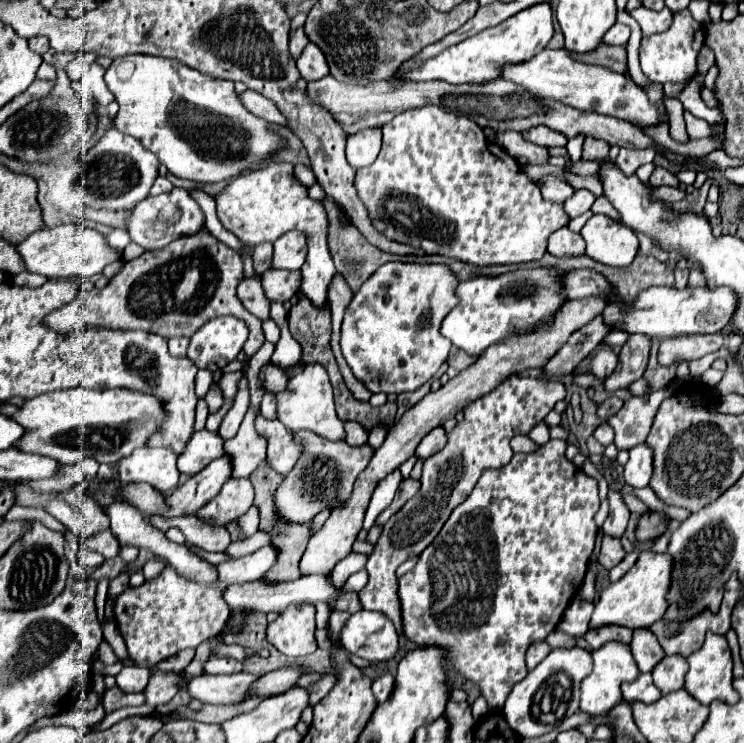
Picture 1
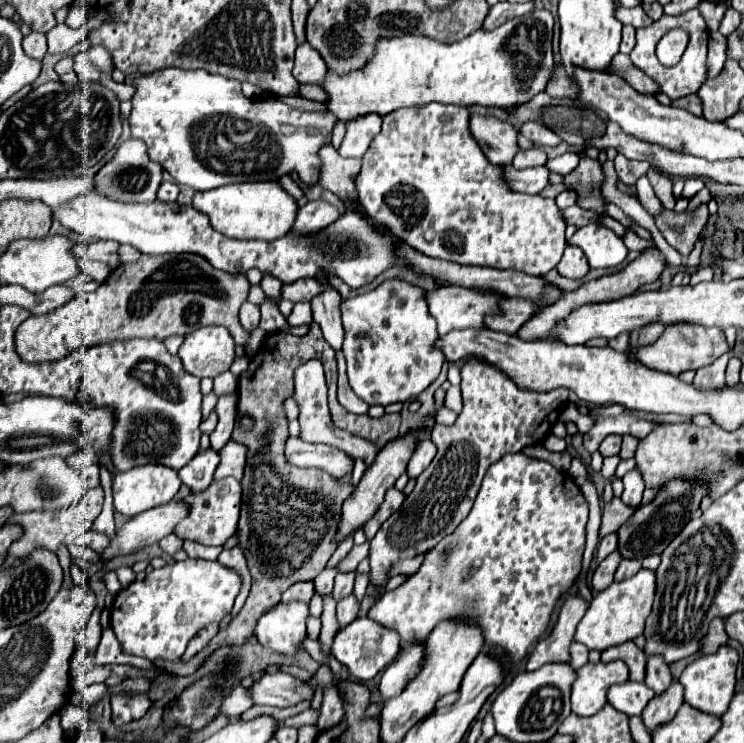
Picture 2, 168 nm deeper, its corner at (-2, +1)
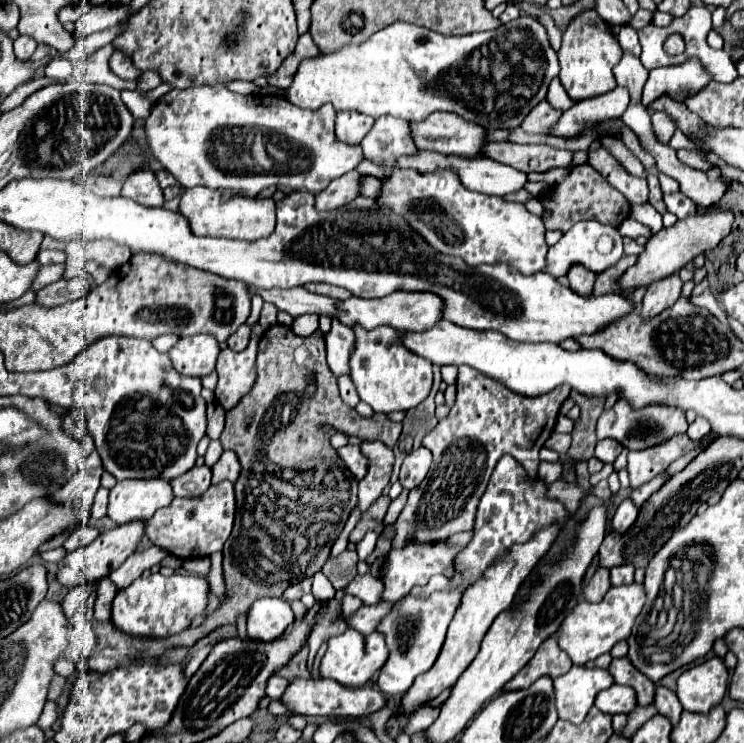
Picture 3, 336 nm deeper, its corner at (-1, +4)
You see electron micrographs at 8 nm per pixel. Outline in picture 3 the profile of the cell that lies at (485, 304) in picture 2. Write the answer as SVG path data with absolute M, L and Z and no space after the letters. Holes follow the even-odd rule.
M393 292L385 298L375 298L375 300L351 296L349 300L339 302L337 318L349 328L353 328L355 324L361 324L365 330L373 330L375 326L389 324L393 328L409 330L409 332L425 332L425 328L433 328L433 324L443 320L441 298L433 296L431 292Z

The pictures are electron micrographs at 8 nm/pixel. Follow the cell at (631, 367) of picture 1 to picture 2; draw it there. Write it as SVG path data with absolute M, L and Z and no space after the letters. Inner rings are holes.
M650 323L646 327L640 327L638 331L632 331L632 347L640 347L642 343L652 343L654 339L658 339L658 335L664 331L664 325L662 323Z

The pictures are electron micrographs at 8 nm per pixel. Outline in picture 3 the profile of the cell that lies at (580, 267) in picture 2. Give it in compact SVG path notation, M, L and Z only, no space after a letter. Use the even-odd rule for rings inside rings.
M575 264L567 272L567 280L571 290L579 294L591 294L593 282L595 282L595 272L587 272L587 268L581 268L581 264Z

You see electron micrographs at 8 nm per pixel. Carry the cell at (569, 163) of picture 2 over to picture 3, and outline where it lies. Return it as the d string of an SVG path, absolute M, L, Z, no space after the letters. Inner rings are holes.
M559 166L559 168L551 168L547 172L531 172L529 180L531 182L547 182L549 186L553 186L553 184L559 184L561 180L565 180L565 174L569 174L569 172L571 172L569 166L567 168Z

